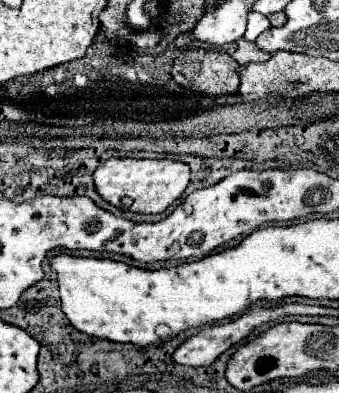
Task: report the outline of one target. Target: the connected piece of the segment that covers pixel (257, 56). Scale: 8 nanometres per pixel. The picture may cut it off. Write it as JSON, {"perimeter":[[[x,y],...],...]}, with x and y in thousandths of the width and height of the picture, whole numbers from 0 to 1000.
{"perimeter":[[[705,97],[699,107],[699,127],[681,137],[705,163],[729,163],[729,158],[776,158],[794,153],[799,137],[788,137],[782,127],[764,127],[764,117],[752,117],[752,107],[735,107],[723,97]]]}

